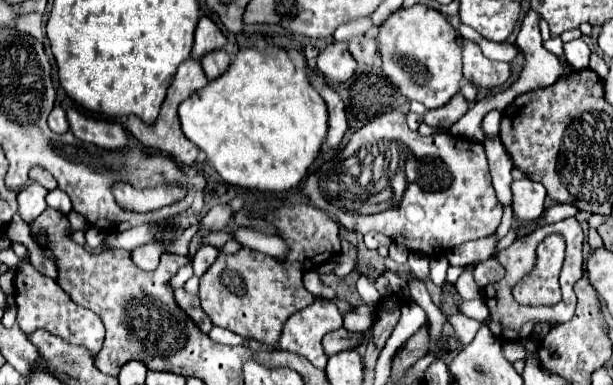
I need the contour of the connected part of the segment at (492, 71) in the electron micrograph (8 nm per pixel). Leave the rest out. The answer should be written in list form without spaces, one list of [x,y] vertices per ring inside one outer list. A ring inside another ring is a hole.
[[[464,41],[464,77],[478,87],[502,85],[510,77],[510,65],[484,57],[476,43]]]

